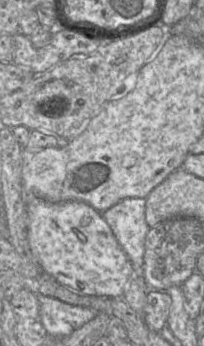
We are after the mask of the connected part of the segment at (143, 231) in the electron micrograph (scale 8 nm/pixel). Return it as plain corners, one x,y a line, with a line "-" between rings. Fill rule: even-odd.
125,198
102,213
118,243
130,259
135,276
144,277
145,239
150,226
146,222
146,198

